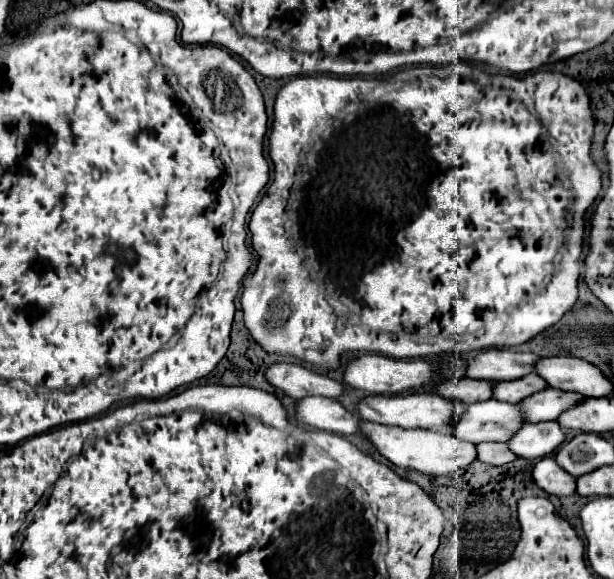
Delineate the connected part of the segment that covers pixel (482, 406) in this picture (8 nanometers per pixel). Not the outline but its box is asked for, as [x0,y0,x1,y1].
[452,399,524,443]

